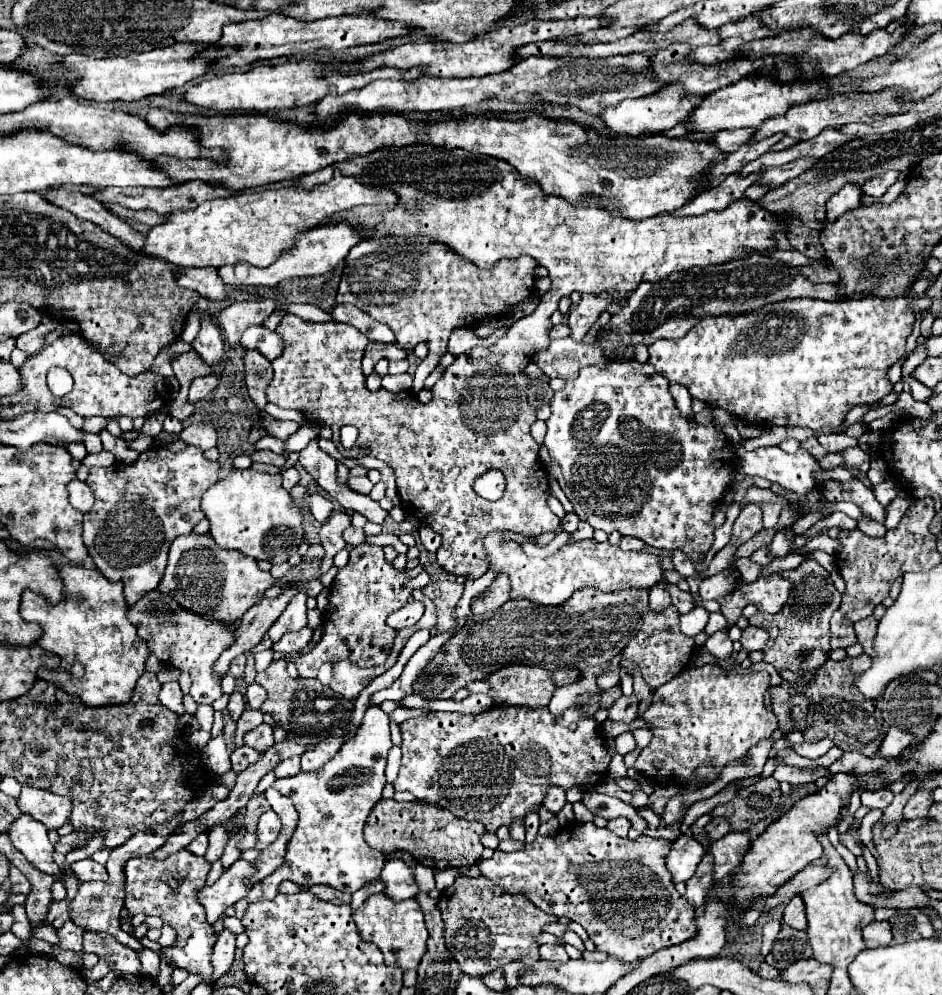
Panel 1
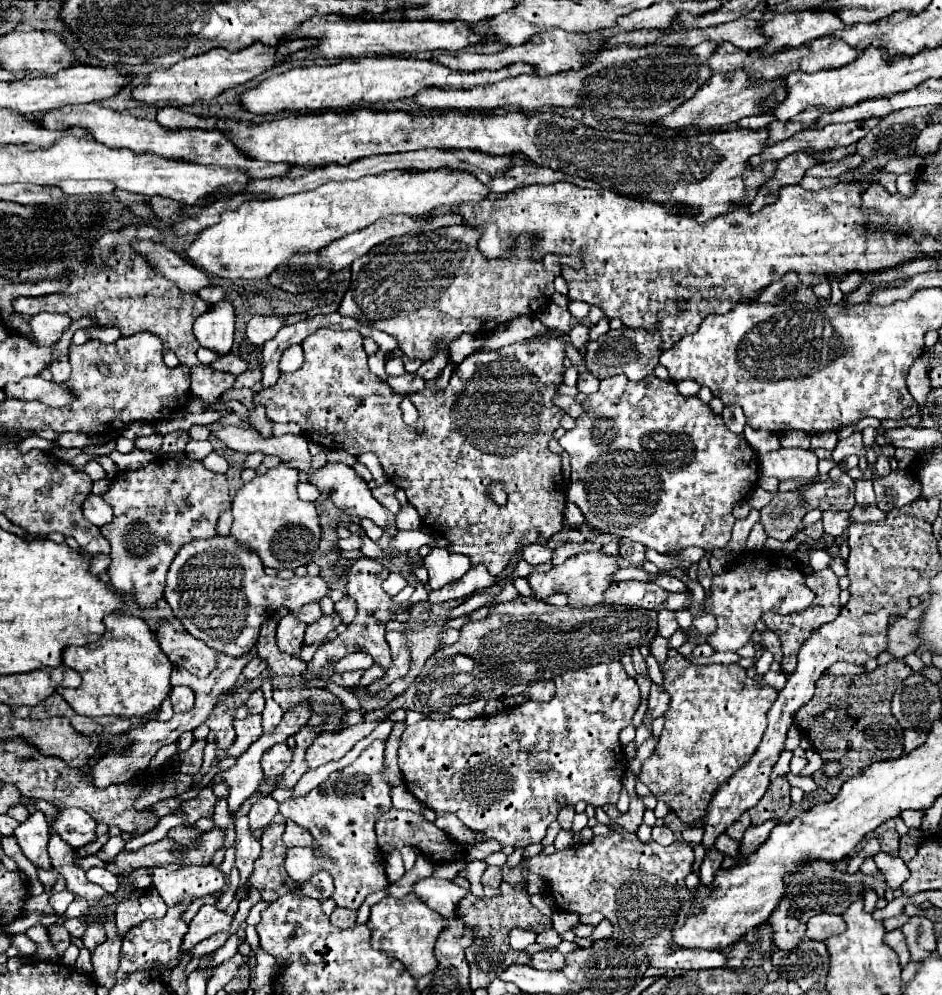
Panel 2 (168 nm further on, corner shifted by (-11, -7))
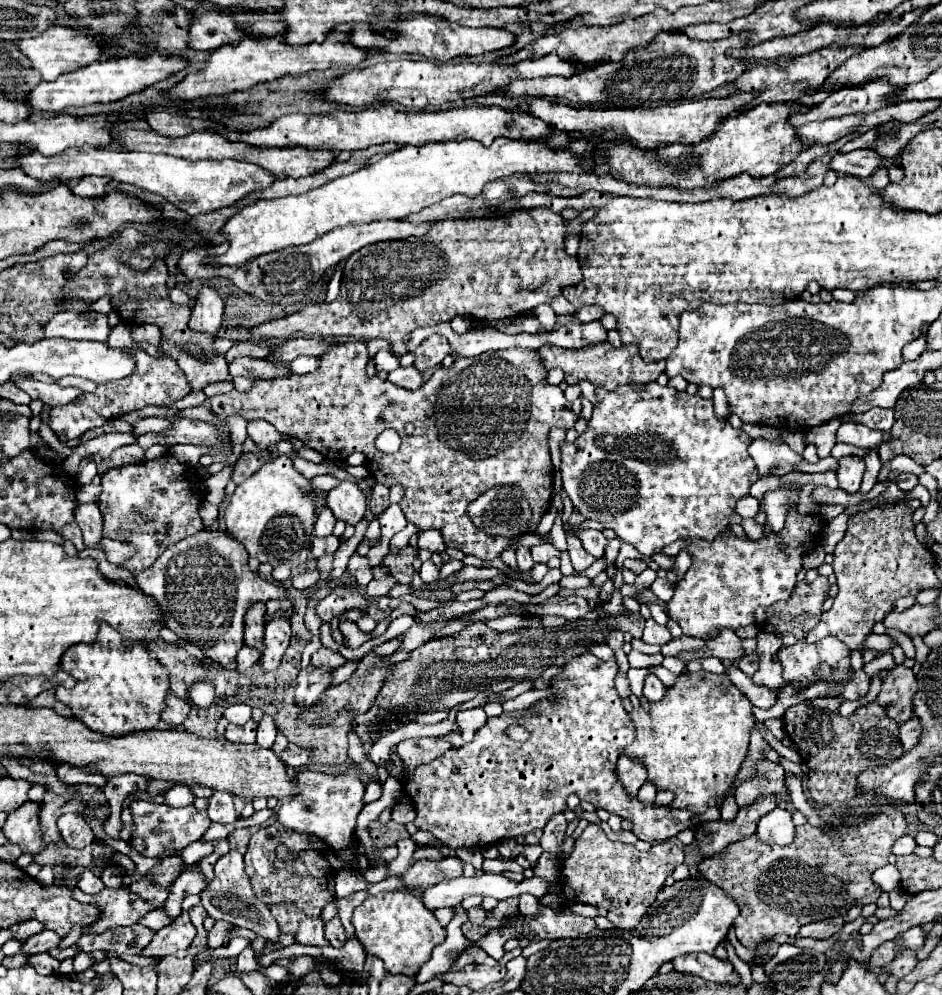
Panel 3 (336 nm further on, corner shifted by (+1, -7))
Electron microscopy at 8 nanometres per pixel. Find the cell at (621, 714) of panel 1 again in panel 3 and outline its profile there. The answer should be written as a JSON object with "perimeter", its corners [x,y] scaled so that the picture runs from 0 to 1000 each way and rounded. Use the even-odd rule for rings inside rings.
{"perimeter":[[[692,676],[686,680],[686,686],[684,686],[684,701],[688,705],[701,705],[705,701],[705,694],[707,690],[703,688],[703,684]]]}

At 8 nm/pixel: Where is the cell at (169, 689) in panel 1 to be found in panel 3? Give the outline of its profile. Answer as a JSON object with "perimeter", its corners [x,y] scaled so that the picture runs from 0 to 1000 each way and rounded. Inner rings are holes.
{"perimeter":[[[180,696],[178,698],[178,709],[176,709],[174,717],[172,717],[172,725],[189,731],[189,729],[195,727],[200,717],[202,717],[202,707],[195,705],[195,703],[189,703],[185,696]]]}

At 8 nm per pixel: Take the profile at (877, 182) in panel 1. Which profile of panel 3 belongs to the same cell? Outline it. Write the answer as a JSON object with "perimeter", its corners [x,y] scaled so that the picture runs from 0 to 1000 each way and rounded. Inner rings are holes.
{"perimeter":[[[941,168],[930,170],[930,174],[924,178],[924,186],[926,186],[930,192],[938,190],[943,184],[945,184],[945,180],[943,180],[943,172],[941,172]]]}

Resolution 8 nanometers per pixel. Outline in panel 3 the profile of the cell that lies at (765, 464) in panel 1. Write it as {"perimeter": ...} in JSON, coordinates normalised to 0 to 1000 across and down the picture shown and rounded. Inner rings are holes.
{"perimeter":[[[800,441],[798,447],[794,449],[796,459],[800,461],[805,475],[813,477],[826,463],[837,463],[837,465],[849,465],[851,457],[843,455],[834,445],[830,443],[815,443],[815,441]]]}

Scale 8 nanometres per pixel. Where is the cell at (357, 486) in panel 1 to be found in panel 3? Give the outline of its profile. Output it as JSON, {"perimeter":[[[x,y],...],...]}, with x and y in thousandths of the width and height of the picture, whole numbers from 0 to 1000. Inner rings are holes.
{"perimeter":[[[399,487],[395,491],[395,497],[393,497],[393,512],[397,516],[397,520],[401,520],[403,516],[408,516],[414,508],[414,502],[412,502],[412,489],[410,487]]]}

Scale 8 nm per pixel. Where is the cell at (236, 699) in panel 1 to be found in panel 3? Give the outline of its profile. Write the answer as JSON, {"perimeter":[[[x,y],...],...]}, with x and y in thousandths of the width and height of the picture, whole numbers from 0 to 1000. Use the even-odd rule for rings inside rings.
{"perimeter":[[[263,725],[261,729],[242,729],[240,733],[240,743],[248,747],[272,747],[272,733],[274,729],[270,725]]]}

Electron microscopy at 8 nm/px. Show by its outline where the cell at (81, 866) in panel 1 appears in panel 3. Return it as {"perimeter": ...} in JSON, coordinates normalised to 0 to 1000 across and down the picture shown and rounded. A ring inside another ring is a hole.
{"perimeter":[[[89,875],[89,879],[87,879],[87,883],[83,885],[83,891],[89,895],[89,897],[93,897],[93,899],[102,899],[102,897],[106,897],[108,893],[110,893],[110,887],[108,887],[108,883],[104,881],[104,879],[100,879],[98,875]]]}

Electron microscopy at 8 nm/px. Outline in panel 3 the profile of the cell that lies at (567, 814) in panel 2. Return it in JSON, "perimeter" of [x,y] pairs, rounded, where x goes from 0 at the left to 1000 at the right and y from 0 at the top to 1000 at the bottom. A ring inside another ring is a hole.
{"perimeter":[[[590,817],[577,831],[577,839],[573,843],[573,849],[582,857],[592,857],[594,849],[601,841],[601,823],[597,817]]]}

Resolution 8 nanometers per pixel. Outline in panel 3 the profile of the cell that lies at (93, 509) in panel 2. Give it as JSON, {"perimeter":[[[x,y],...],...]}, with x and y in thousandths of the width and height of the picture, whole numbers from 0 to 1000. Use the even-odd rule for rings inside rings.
{"perimeter":[[[85,506],[81,512],[81,524],[89,536],[89,548],[96,552],[108,552],[108,518],[102,506]]]}

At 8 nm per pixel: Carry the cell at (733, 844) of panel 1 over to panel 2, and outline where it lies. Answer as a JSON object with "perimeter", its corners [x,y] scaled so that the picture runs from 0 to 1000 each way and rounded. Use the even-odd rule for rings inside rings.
{"perimeter":[[[811,825],[809,829],[798,829],[794,831],[794,835],[790,837],[788,845],[786,845],[786,857],[792,859],[792,857],[798,857],[803,855],[813,843],[815,843],[815,837],[822,833],[822,829],[826,829],[828,825]]]}

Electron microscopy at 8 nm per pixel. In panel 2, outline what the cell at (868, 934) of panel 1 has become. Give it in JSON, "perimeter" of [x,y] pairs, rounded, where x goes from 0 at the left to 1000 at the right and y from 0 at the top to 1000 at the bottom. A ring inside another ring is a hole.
{"perimeter":[[[955,934],[941,938],[938,944],[941,944],[941,950],[945,950],[953,958],[955,972],[962,972],[964,966],[966,966],[966,958],[964,958],[964,952],[962,952],[962,946],[960,946],[960,940],[955,938]]]}

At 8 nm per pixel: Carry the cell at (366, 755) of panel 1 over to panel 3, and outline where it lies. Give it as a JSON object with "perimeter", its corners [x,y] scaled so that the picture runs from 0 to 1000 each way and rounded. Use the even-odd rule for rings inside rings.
{"perimeter":[[[318,773],[314,777],[314,787],[318,793],[318,799],[299,805],[295,811],[293,823],[306,833],[312,833],[316,837],[329,837],[350,849],[367,867],[372,867],[378,859],[378,821],[384,815],[386,807],[386,789],[380,785],[376,773],[369,773],[365,779],[346,779],[329,773]]]}

